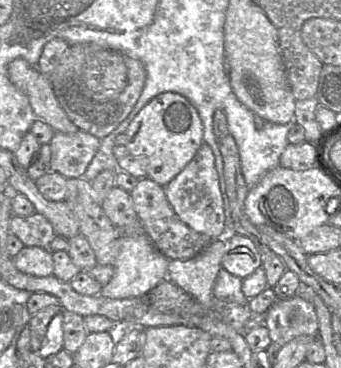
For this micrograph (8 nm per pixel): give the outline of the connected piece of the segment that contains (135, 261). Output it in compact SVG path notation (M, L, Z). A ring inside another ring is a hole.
M147 236L120 237L118 254L113 264L112 279L102 286L100 295L108 299L126 299L146 296L161 281L167 279L169 260L152 244Z

